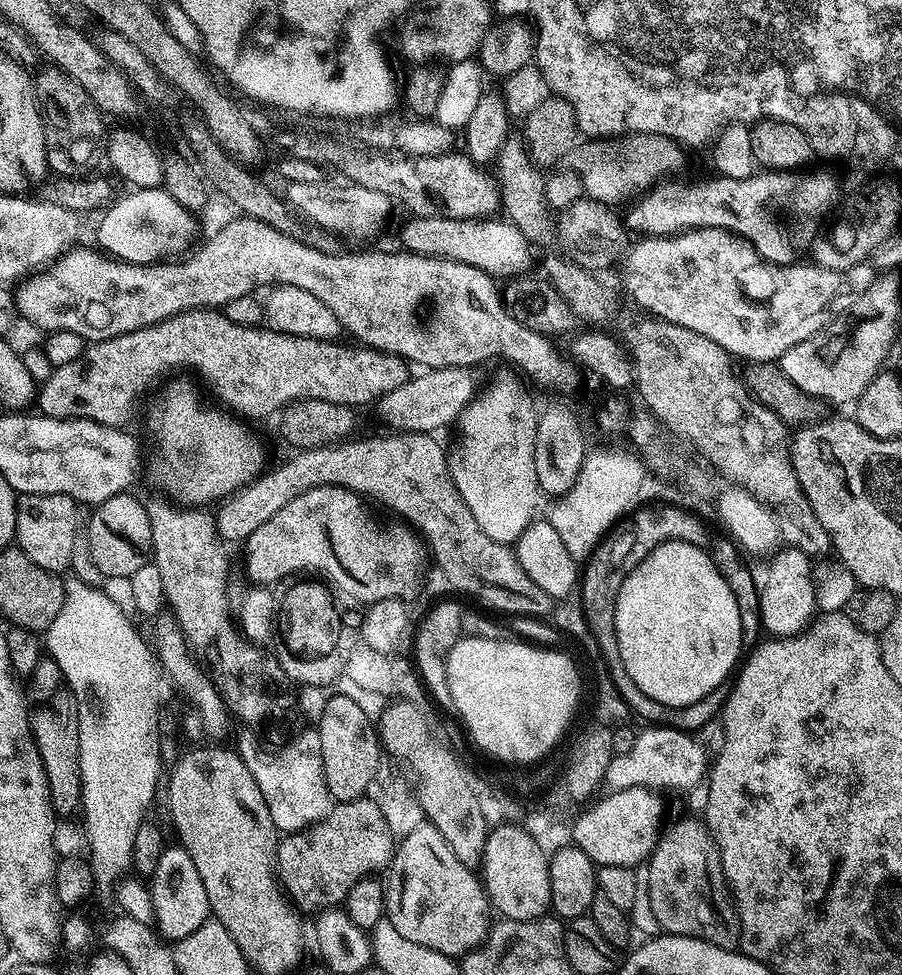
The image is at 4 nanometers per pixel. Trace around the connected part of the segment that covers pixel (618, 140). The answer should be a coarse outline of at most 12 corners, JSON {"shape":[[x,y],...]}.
{"shape":[[660,135],[588,138],[563,171],[600,203],[649,189],[678,167]]}

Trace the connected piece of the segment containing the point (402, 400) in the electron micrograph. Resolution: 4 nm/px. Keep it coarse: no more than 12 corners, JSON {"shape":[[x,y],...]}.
{"shape":[[429,368],[380,397],[393,429],[436,434],[478,396],[472,368]]}

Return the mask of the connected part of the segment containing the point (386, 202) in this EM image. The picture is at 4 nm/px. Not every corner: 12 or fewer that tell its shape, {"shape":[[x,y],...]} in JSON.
{"shape":[[287,181],[300,215],[343,236],[372,236],[394,208],[351,182]]}

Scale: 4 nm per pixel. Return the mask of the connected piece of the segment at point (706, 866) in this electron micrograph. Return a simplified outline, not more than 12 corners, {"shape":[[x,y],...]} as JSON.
{"shape":[[703,819],[661,831],[646,864],[670,936],[735,949],[740,919]]}

